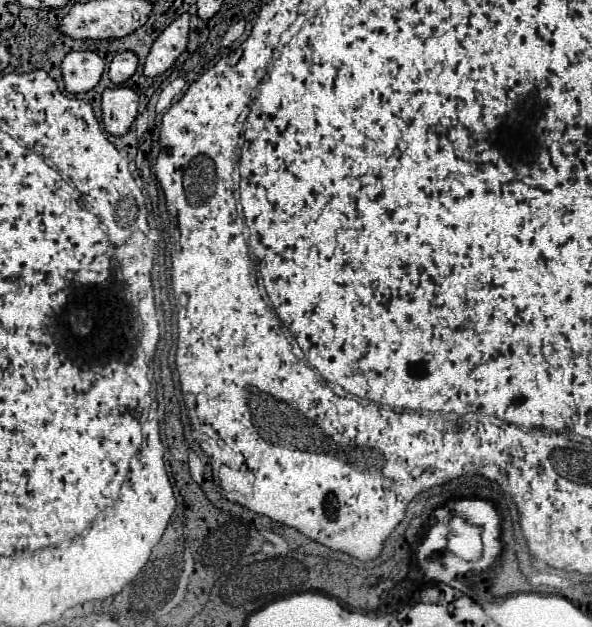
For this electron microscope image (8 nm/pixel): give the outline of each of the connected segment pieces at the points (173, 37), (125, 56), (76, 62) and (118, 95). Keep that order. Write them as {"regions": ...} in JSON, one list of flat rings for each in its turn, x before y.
{"regions":[[[183,13,155,39,147,55,143,73,147,77,165,73,177,61,177,57,185,51,187,37,189,37,189,13]],[[131,51,119,53,119,55,111,61,111,65,109,65,109,79,111,79,115,85,127,81,129,77,135,75,137,63,139,63,139,61,137,61,137,55,135,55,135,53,131,53]],[[73,51,63,59,61,69,65,89,69,93,83,93,99,83,105,63,93,51]],[[113,87,103,91,103,125,111,135,125,135,135,121,139,97,129,87]]]}

